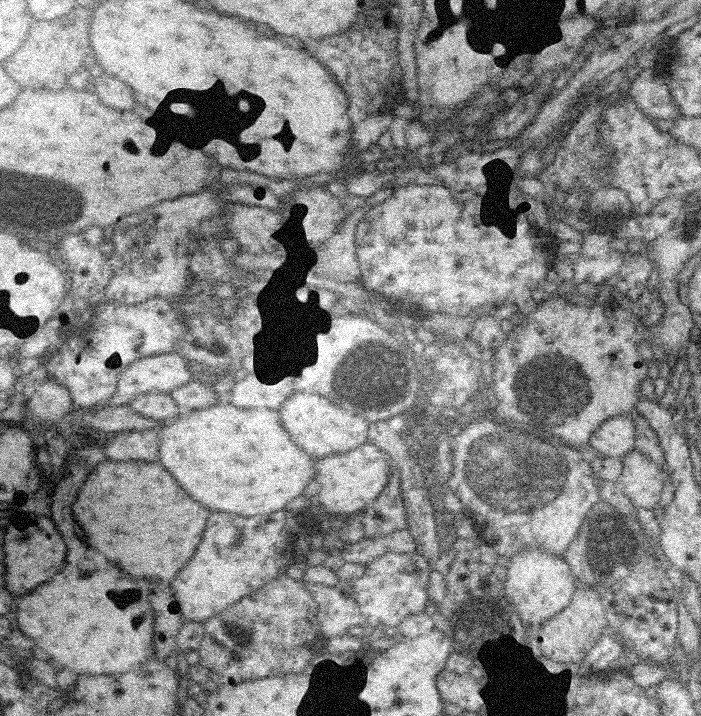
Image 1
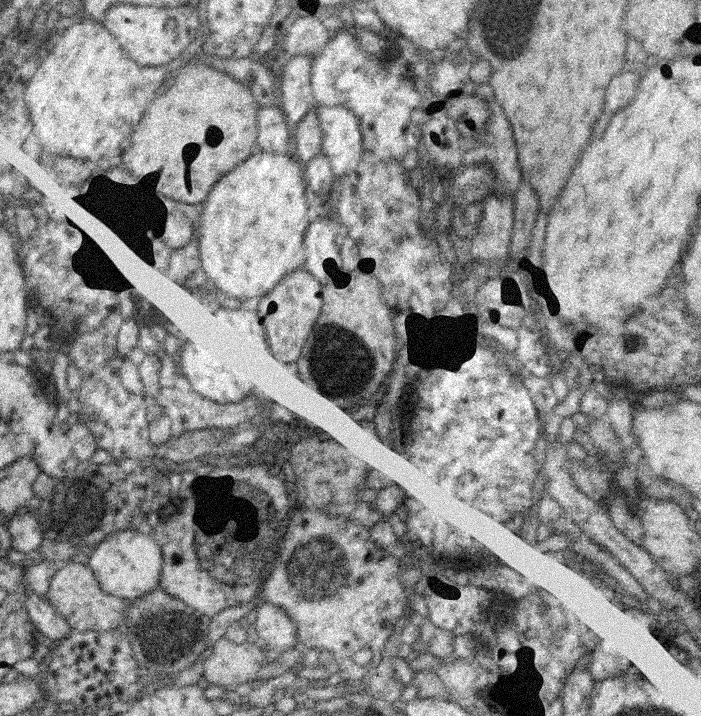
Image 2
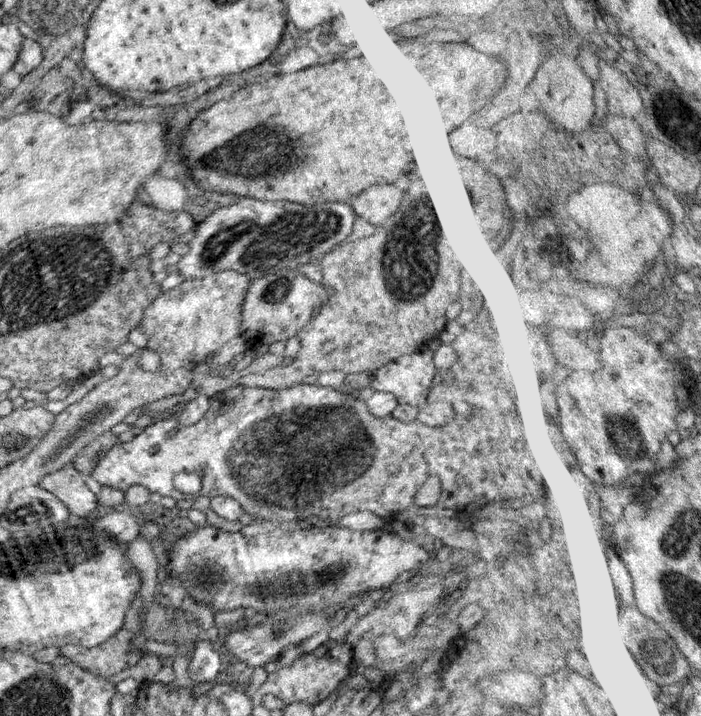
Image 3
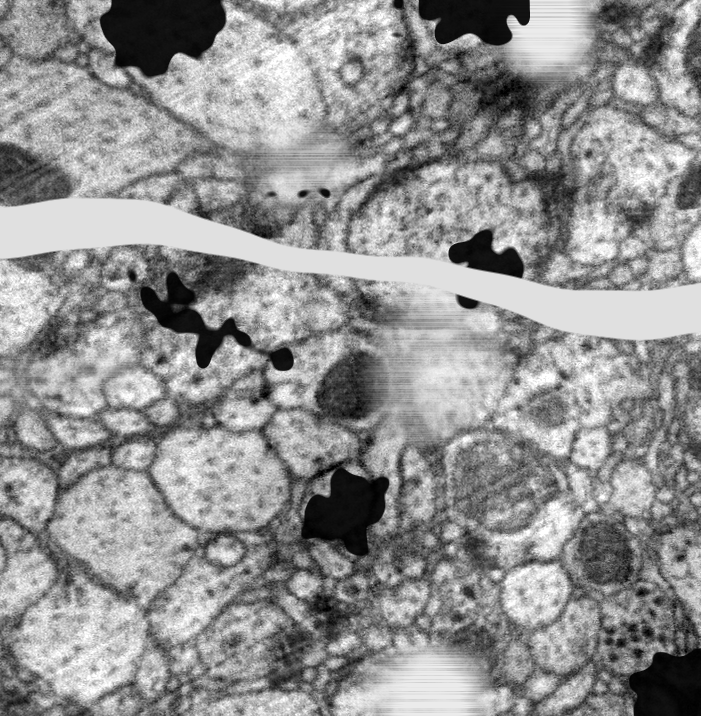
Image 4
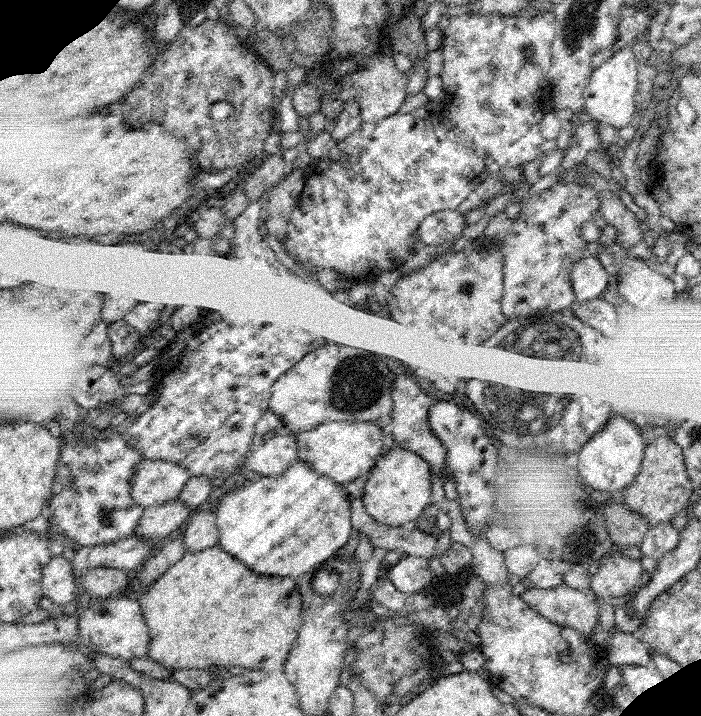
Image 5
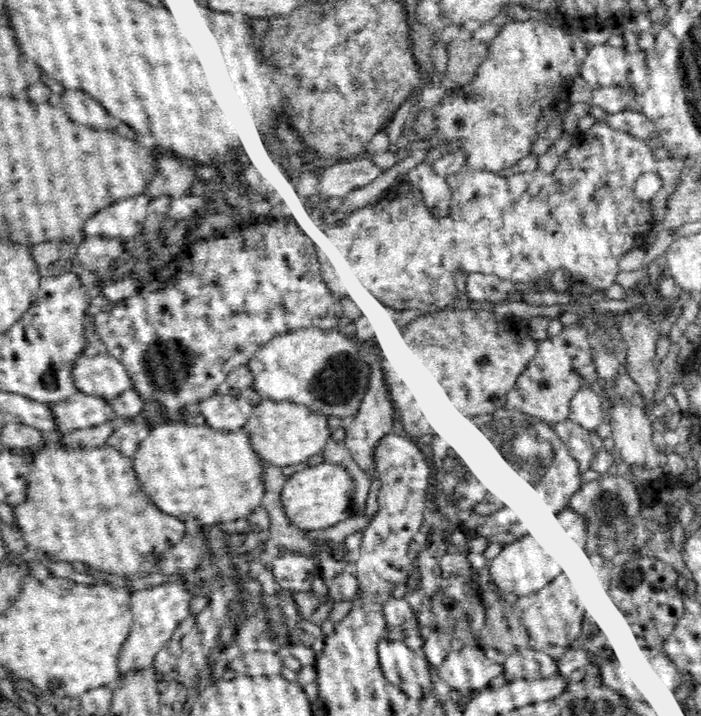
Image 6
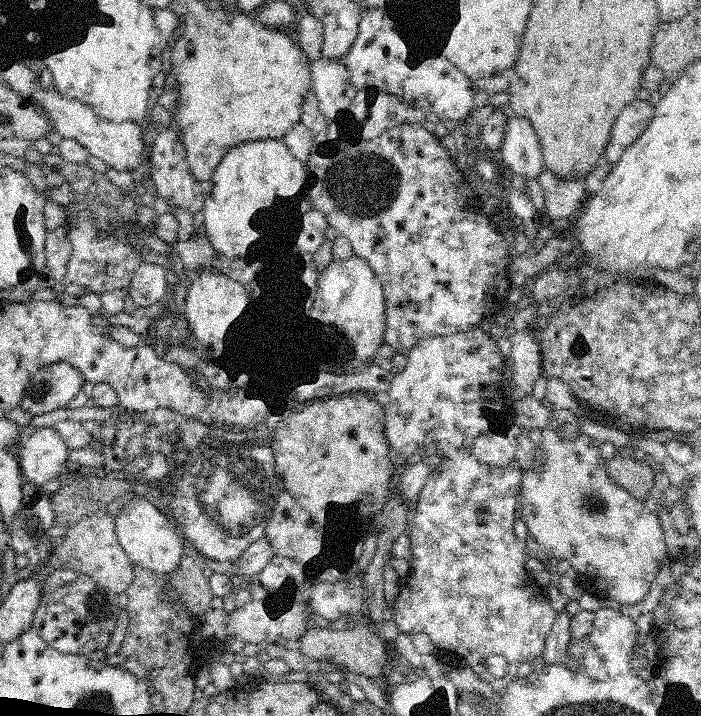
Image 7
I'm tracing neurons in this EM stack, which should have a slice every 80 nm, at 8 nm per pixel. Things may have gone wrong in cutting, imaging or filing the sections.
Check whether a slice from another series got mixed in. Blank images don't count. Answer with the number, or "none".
3

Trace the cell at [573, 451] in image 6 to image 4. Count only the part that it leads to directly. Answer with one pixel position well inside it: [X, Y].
[582, 486]

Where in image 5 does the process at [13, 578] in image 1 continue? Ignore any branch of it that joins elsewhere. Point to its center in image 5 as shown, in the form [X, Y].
[166, 702]

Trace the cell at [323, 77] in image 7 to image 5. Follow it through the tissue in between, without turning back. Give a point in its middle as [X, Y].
[158, 521]

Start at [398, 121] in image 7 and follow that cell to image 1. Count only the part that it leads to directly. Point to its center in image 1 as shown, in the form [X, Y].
[162, 374]

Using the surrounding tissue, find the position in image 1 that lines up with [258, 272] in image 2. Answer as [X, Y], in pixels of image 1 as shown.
[275, 459]

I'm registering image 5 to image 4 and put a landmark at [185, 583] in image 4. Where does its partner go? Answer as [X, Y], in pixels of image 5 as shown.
[309, 630]

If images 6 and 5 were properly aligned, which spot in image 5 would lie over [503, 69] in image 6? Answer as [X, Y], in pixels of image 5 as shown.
[340, 25]

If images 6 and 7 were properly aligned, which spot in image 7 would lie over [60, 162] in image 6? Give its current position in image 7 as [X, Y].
[582, 104]

